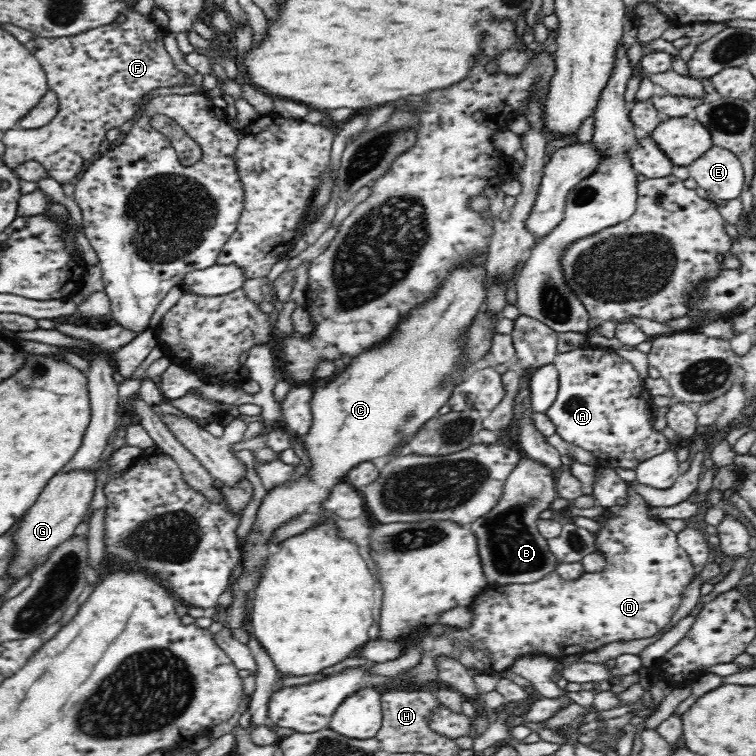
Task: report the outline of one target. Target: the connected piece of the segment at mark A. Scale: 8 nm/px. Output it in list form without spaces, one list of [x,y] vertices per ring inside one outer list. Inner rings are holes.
[[[589,345],[577,350],[558,353],[554,366],[559,372],[559,388],[556,402],[546,410],[551,422],[554,422],[557,433],[566,442],[572,442],[588,452],[592,452],[600,467],[611,469],[624,468],[635,470],[638,464],[663,452],[668,452],[678,441],[670,441],[660,430],[656,430],[656,415],[648,406],[649,395],[644,380],[634,368],[622,359],[615,351],[595,349]]]

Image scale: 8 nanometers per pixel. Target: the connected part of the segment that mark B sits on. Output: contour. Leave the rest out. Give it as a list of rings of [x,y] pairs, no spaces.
[[[528,455],[521,456],[505,480],[496,506],[468,526],[475,536],[480,565],[488,585],[532,584],[557,568],[558,561],[549,551],[548,540],[537,529],[537,520],[559,497],[556,478],[562,471],[568,471],[568,465],[561,464],[554,469]]]

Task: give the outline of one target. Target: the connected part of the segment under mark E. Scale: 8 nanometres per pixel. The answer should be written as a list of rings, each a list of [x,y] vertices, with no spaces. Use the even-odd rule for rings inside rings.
[[[712,146],[687,166],[689,176],[698,183],[699,191],[708,202],[721,202],[740,197],[744,186],[744,168],[730,149]]]

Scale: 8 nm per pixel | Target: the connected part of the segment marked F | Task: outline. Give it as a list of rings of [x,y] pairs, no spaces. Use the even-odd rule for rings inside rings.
[[[130,6],[126,14],[126,21],[121,25],[117,23],[93,28],[76,36],[47,39],[38,37],[24,46],[39,60],[47,76],[49,90],[54,90],[60,97],[60,110],[54,120],[42,128],[21,130],[19,127],[5,131],[2,144],[5,151],[1,161],[12,171],[16,166],[34,160],[44,165],[50,177],[60,184],[69,182],[76,174],[86,167],[98,152],[100,142],[106,137],[111,128],[122,126],[128,122],[135,111],[136,102],[143,94],[160,86],[182,86],[189,83],[189,77],[168,55],[164,48],[162,38],[166,33],[156,27],[150,17],[142,17]]]

